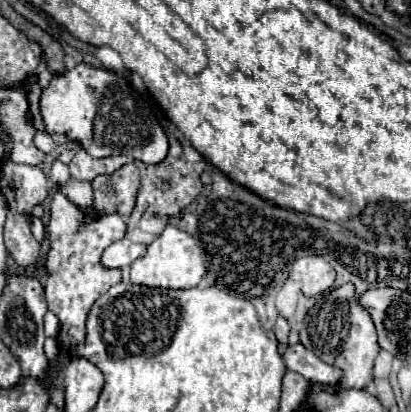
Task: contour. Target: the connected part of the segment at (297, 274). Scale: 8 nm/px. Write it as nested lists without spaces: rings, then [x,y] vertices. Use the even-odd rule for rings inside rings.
[[[307,255],[293,263],[289,279],[301,285],[305,297],[317,297],[333,287],[335,269],[325,259],[317,255]]]

